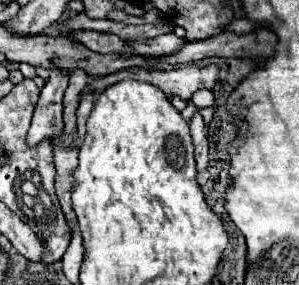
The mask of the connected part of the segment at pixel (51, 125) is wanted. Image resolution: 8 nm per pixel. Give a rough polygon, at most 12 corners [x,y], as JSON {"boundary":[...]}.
{"boundary":[[56,66],[40,90],[26,136],[38,144],[64,128],[62,96],[68,74]]}

